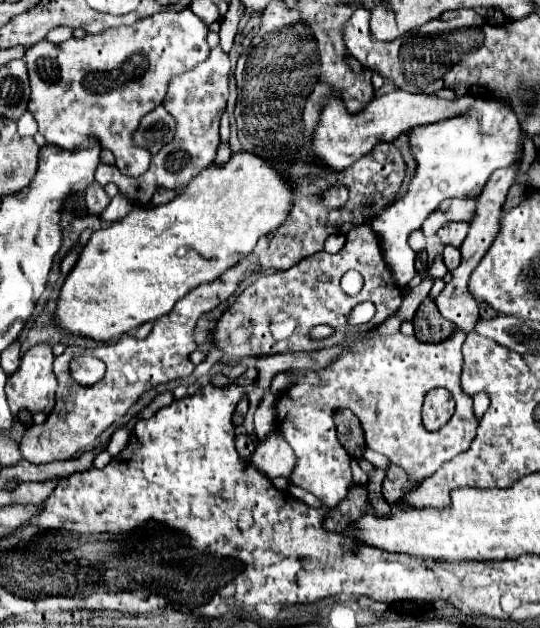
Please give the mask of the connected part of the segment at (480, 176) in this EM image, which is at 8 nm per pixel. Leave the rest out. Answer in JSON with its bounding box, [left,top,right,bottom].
[371,99,521,287]

